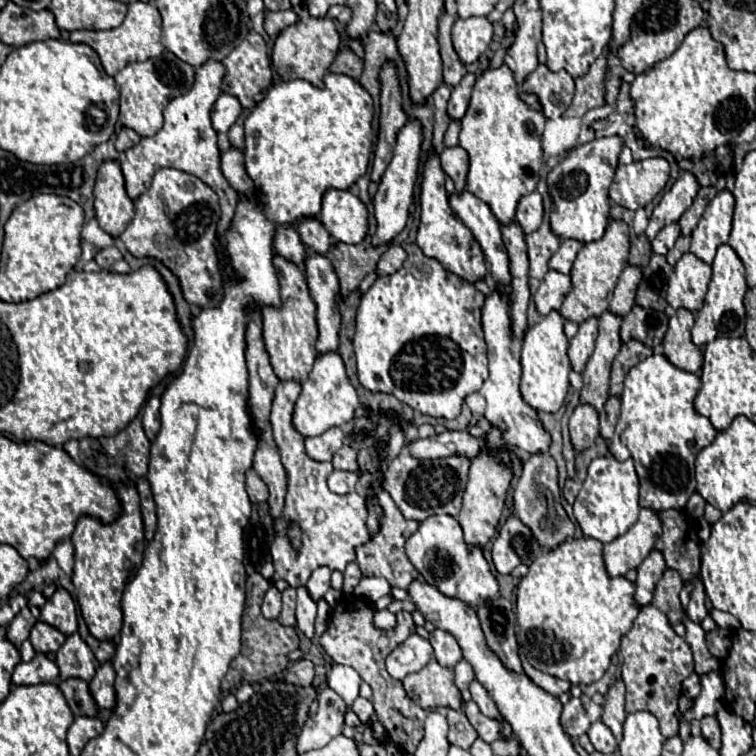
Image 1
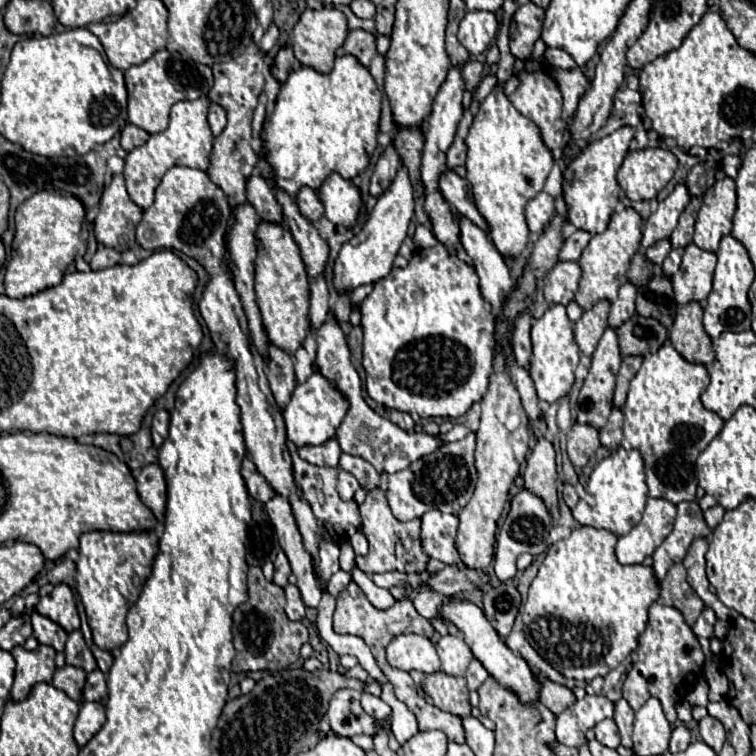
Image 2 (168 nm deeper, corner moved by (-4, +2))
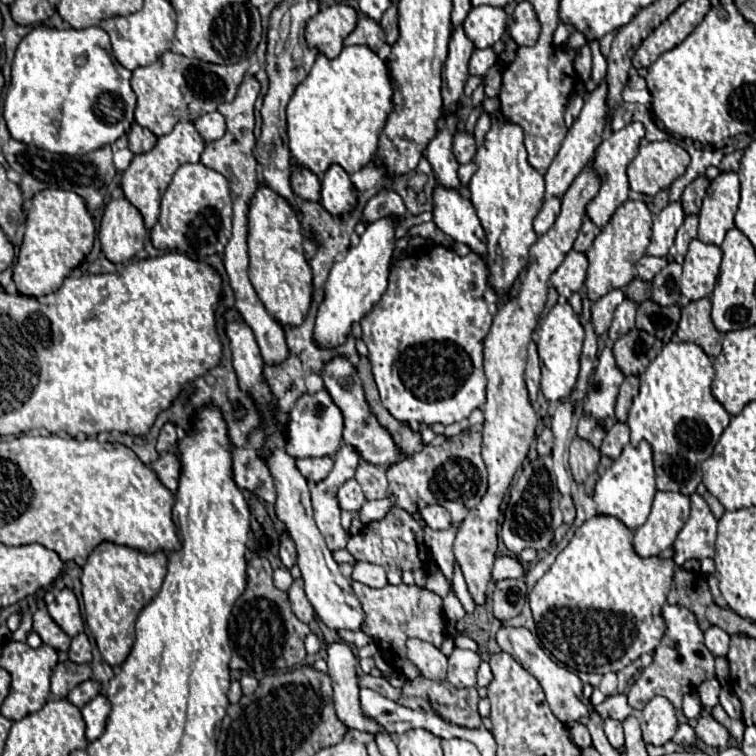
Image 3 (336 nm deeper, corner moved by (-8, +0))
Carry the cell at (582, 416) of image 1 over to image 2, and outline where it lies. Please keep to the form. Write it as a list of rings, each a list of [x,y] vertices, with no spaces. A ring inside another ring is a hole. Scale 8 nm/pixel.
[[[575,423],[567,435],[567,453],[575,469],[581,469],[599,445],[599,431],[593,425]]]

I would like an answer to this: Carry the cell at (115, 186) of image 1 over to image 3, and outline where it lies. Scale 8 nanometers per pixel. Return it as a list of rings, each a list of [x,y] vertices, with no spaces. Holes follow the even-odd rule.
[[[125,197],[107,203],[101,219],[99,241],[111,263],[121,265],[131,261],[143,249],[145,235],[147,229],[141,213]]]

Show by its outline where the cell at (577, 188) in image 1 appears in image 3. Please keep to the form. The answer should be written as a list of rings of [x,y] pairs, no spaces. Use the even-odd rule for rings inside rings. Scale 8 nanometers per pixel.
[[[629,123],[625,125],[621,131],[613,131],[607,139],[601,141],[601,145],[595,151],[593,157],[593,167],[597,169],[597,173],[601,173],[603,185],[601,191],[595,195],[595,199],[587,205],[587,215],[589,219],[597,225],[597,227],[605,227],[607,221],[611,219],[611,215],[615,213],[615,209],[619,205],[623,205],[627,201],[629,195],[629,181],[627,181],[627,165],[633,161],[633,157],[637,155],[639,149],[639,141],[645,135],[645,127],[643,123]]]

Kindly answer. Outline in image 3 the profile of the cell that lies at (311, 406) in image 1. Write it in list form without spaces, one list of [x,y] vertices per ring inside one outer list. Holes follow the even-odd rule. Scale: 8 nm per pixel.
[[[325,389],[319,393],[305,393],[297,399],[295,407],[289,413],[285,451],[295,459],[299,459],[299,457],[333,457],[343,441],[341,433],[343,433],[343,415],[341,415],[341,409],[333,403],[331,395]]]

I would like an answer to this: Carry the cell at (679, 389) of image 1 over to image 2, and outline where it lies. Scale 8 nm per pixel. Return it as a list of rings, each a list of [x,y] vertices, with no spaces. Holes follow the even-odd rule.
[[[669,343],[643,359],[623,405],[623,435],[633,449],[641,451],[649,497],[663,497],[671,503],[693,501],[697,491],[695,459],[723,429],[723,419],[705,409],[699,395],[707,389],[709,375],[703,365],[685,361]]]

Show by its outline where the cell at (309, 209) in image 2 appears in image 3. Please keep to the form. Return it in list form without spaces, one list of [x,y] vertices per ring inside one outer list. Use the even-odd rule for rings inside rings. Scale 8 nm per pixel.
[[[293,167],[291,187],[297,197],[307,199],[307,201],[319,201],[319,191],[321,191],[319,177],[315,173],[307,171],[305,167]]]

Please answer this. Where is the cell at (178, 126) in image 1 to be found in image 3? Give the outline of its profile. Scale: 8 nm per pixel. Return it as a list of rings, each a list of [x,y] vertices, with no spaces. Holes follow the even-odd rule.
[[[177,123],[169,135],[163,135],[157,139],[157,145],[149,153],[135,155],[131,165],[125,169],[121,175],[121,189],[125,199],[139,209],[145,221],[145,229],[151,231],[151,227],[159,219],[159,205],[161,205],[161,195],[165,193],[169,181],[173,179],[173,173],[183,165],[183,163],[197,163],[201,153],[205,149],[205,141],[201,135],[195,131],[193,123]]]

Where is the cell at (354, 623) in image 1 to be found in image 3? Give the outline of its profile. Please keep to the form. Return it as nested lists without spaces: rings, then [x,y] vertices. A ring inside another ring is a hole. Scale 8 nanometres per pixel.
[[[353,583],[353,591],[359,597],[367,615],[361,631],[379,643],[379,649],[395,669],[399,669],[407,679],[415,679],[419,675],[419,669],[407,659],[405,641],[407,635],[419,635],[419,639],[437,641],[437,647],[441,647],[445,639],[445,617],[443,617],[441,597],[423,587],[405,585],[405,583],[385,585],[381,589],[373,589],[363,583]],[[417,601],[419,601],[419,613],[417,613]],[[439,621],[441,621],[441,629],[439,629]]]

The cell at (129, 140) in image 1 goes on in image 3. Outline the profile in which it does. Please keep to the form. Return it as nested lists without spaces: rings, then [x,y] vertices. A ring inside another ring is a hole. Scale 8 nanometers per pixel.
[[[133,123],[131,131],[129,131],[129,149],[133,153],[147,153],[147,151],[151,151],[155,141],[157,141],[157,137],[149,129]]]

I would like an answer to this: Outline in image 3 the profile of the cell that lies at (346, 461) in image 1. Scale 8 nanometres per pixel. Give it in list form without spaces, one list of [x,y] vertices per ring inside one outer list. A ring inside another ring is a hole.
[[[361,461],[355,473],[357,483],[363,487],[365,497],[371,499],[383,499],[389,491],[387,491],[387,477],[383,467],[371,467],[371,463]]]

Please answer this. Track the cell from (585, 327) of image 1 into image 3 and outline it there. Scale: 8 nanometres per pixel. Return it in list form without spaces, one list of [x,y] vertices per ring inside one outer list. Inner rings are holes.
[[[615,289],[591,305],[591,319],[593,319],[593,327],[595,327],[597,335],[607,333],[611,319],[613,319],[613,313],[623,299],[625,299],[625,293],[621,289]]]

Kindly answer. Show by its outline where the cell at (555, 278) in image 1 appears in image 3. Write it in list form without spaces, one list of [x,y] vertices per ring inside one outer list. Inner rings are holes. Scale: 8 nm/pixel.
[[[571,249],[565,257],[565,261],[553,271],[551,285],[557,289],[561,297],[571,297],[571,293],[577,293],[583,289],[587,275],[587,257],[585,253],[579,253]]]

